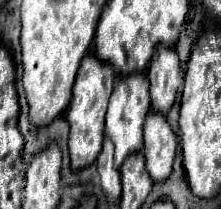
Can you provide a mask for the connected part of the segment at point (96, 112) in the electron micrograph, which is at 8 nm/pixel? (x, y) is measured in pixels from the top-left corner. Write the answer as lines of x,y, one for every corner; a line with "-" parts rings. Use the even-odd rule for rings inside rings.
87,55
81,61
75,85
73,85
73,99
71,105
65,113
65,119
71,127
69,131
69,155
71,155
71,169
81,171
89,167
103,145
103,129
105,129
105,109
113,91
113,81
115,81
115,71
111,65
99,61
95,55

